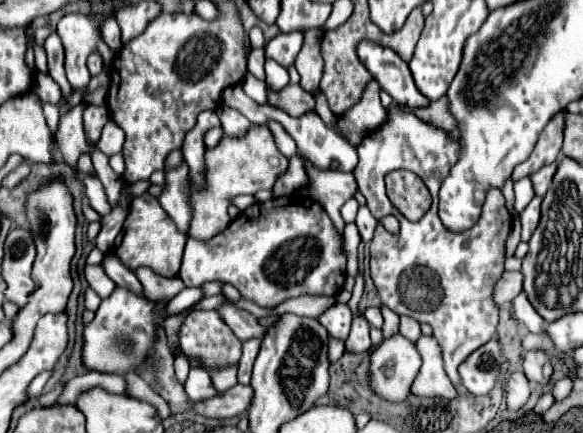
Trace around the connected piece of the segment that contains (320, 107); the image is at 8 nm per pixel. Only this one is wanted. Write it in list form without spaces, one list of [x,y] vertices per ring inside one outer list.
[[[316,91],[316,95],[314,95],[314,99],[316,99],[316,113],[326,121],[326,125],[328,127],[334,127],[332,123],[336,121],[336,117],[334,117],[334,113],[328,109],[328,103],[326,103],[326,97],[324,97],[324,93],[320,93],[320,91]]]

